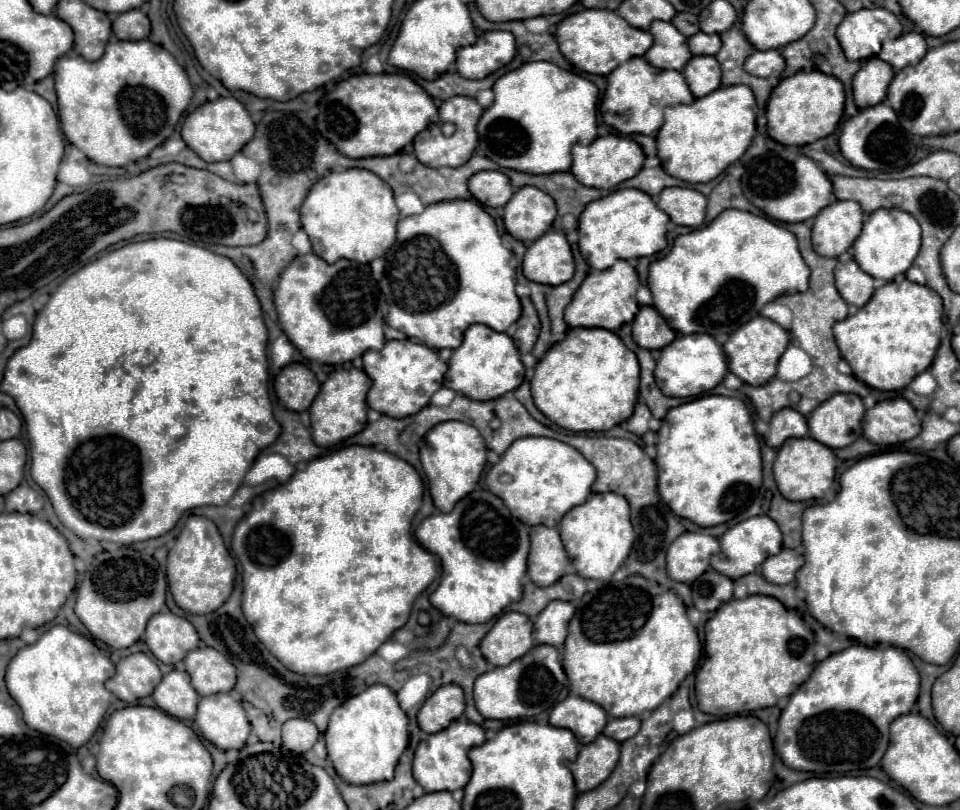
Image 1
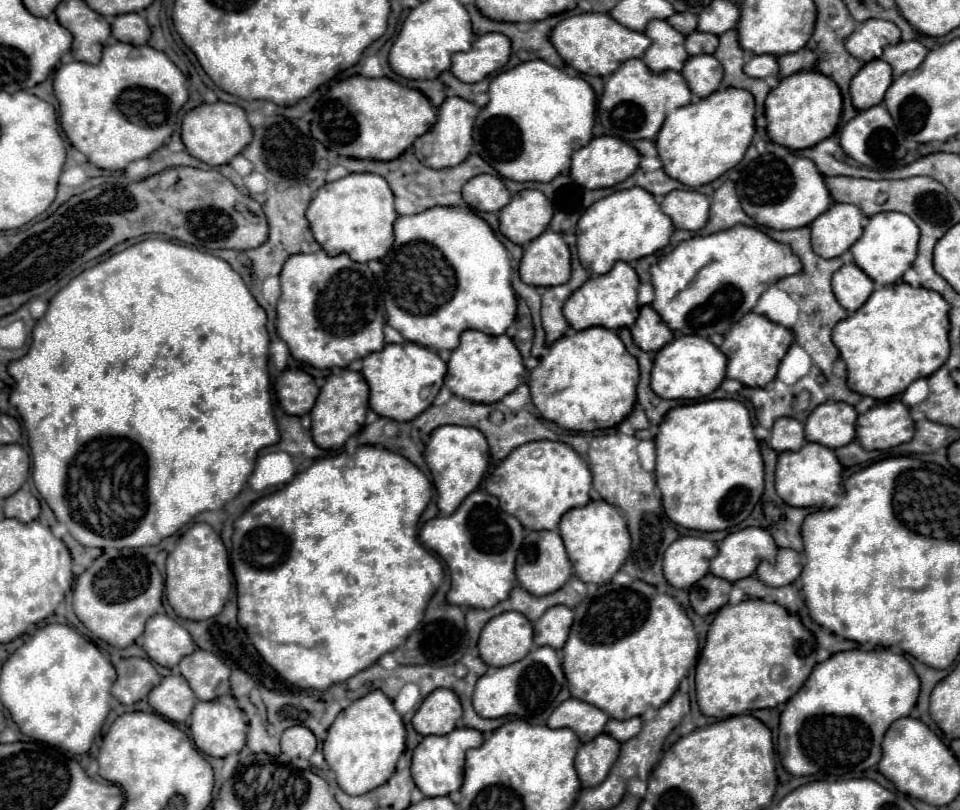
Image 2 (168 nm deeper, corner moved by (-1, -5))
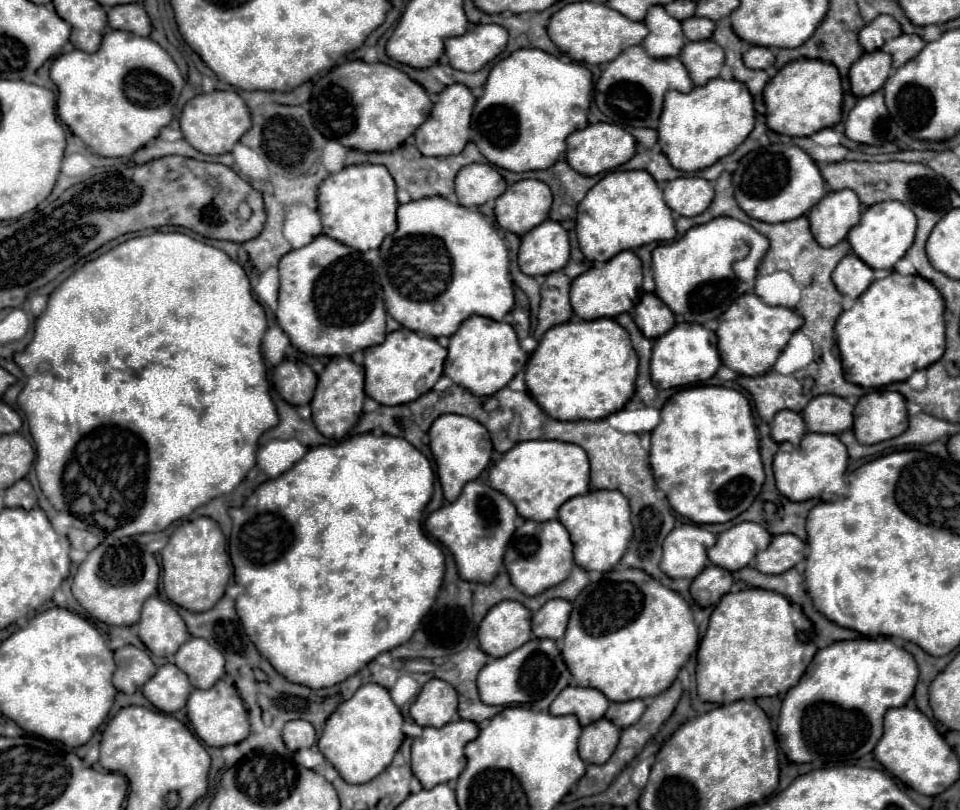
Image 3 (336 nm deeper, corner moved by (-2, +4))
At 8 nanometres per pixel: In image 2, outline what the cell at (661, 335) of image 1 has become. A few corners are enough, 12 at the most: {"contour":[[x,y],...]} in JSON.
{"contour":[[651,306],[641,308],[631,334],[645,352],[657,352],[673,332]]}

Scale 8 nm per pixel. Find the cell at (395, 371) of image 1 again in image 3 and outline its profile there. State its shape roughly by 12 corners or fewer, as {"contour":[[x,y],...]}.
{"contour":[[410,329],[364,351],[366,395],[402,405],[428,393],[446,359]]}

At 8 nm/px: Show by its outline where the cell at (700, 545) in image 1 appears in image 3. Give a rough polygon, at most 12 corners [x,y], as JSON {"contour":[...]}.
{"contour":[[694,523],[662,543],[662,573],[694,579],[716,537]]}

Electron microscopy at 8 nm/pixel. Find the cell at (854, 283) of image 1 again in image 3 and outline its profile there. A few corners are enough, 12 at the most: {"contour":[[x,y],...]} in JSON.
{"contour":[[850,253],[832,271],[842,295],[856,299],[874,271]]}

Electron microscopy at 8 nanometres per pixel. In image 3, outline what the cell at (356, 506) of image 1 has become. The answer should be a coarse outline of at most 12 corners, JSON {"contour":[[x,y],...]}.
{"contour":[[310,447],[230,509],[238,617],[322,689],[438,597],[430,461]]}

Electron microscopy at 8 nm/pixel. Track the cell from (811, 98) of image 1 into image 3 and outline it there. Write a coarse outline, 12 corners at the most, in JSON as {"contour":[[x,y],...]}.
{"contour":[[784,65],[766,85],[766,123],[808,137],[842,119],[834,65]]}

